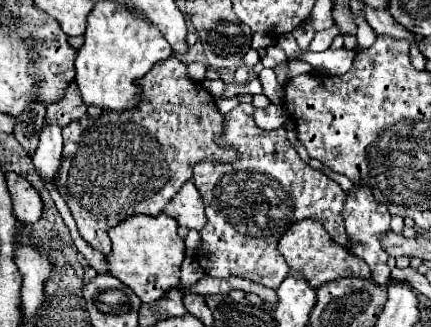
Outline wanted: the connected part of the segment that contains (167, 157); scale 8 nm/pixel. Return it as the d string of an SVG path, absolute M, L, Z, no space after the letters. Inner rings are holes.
M171 56L161 64L155 64L149 70L149 76L143 76L137 84L141 84L141 104L137 104L137 108L131 108L129 112L103 112L99 118L85 116L63 128L65 146L55 186L67 202L81 238L105 256L111 252L107 230L133 214L161 214L163 206L191 178L193 164L209 156L219 162L237 158L235 150L223 150L213 142L213 138L223 132L223 116L219 114L213 96L189 78L181 60Z

